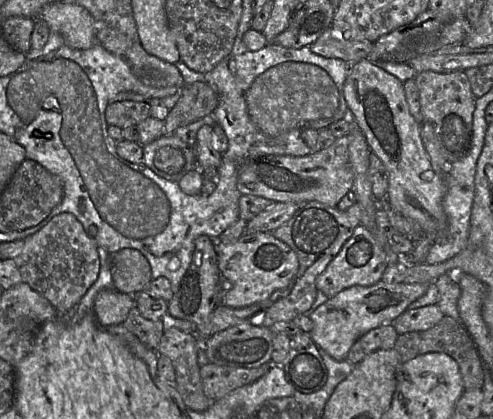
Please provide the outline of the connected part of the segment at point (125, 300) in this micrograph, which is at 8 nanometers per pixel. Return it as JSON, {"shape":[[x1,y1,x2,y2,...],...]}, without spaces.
{"shape":[[106,289,97,293,92,313,99,326,122,324,134,306,134,296]]}

